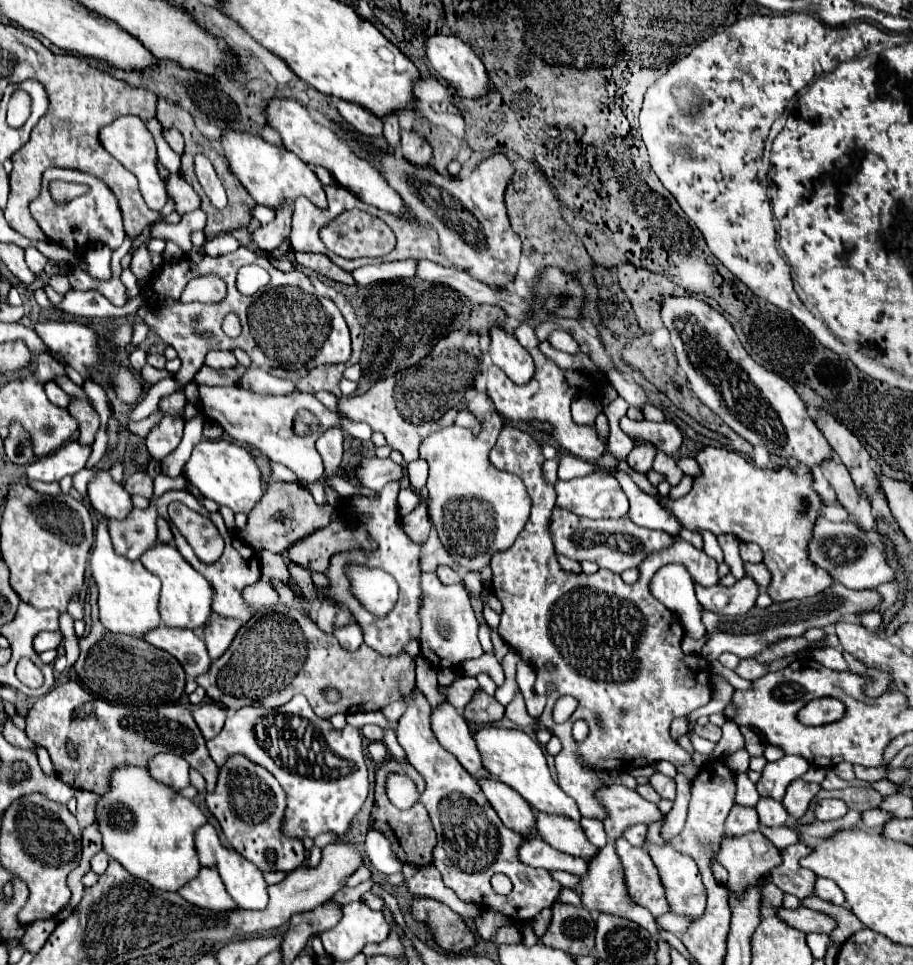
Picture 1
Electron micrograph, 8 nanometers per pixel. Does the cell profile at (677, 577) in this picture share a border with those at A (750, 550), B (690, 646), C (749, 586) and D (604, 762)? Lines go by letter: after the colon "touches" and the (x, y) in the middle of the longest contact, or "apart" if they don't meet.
A: apart
B: touches (694, 638)
C: touches (697, 597)
D: touches (663, 602)

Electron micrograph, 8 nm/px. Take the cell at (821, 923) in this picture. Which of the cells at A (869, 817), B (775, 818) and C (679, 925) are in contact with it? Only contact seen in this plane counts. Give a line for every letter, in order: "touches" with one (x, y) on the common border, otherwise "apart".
A: apart
B: apart
C: apart

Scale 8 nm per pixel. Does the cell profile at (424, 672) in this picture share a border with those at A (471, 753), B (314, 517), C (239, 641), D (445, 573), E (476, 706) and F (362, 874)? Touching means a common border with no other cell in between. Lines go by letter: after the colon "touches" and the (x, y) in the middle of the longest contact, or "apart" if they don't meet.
A: touches (438, 704)
B: apart
C: touches (415, 673)
D: apart
E: apart
F: apart

